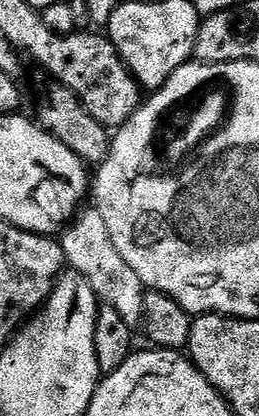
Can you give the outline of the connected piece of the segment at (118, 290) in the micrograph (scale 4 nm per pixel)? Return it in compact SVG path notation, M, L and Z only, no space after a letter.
M97 206L83 207L61 233L60 243L66 256L66 264L86 279L88 286L92 286L92 290L98 295L99 301L112 306L116 314L120 314L120 318L128 322L130 328L137 329L142 322L147 289L136 270L132 270L132 266L128 266L128 262L120 258L120 250L116 250Z

